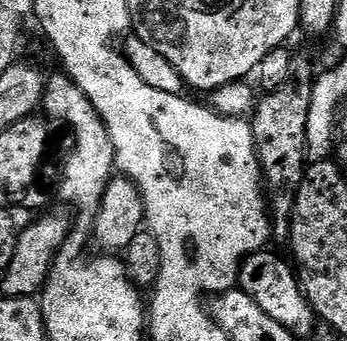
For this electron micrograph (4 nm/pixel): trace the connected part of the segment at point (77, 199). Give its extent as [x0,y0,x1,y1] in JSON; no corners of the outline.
[44,73,116,215]

